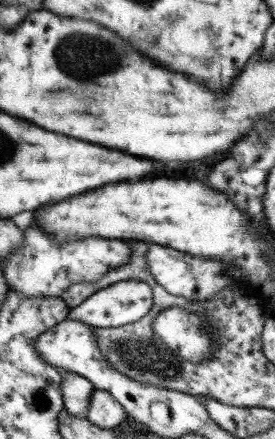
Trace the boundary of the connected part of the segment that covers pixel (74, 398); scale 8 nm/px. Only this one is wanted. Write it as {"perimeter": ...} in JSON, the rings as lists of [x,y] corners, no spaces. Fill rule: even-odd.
{"perimeter":[[[64,371],[59,384],[63,407],[68,414],[85,418],[93,391],[92,383],[76,373]]]}

